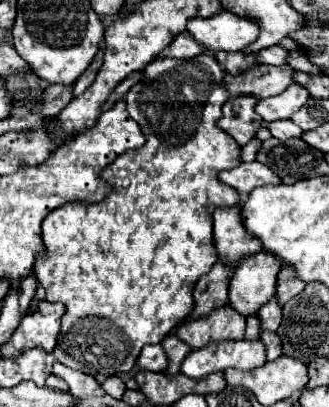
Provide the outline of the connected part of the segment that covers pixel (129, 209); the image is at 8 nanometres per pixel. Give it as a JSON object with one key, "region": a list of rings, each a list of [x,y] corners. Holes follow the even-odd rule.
{"region":[[[201,53],[193,59],[155,59],[155,61],[151,61],[143,69],[143,81],[137,83],[135,87],[131,87],[131,91],[125,95],[127,111],[139,123],[139,127],[145,135],[145,145],[137,151],[123,153],[123,157],[117,157],[115,163],[111,163],[111,165],[107,165],[107,169],[103,169],[103,179],[107,179],[107,183],[111,183],[111,193],[103,201],[93,203],[93,205],[89,205],[89,203],[69,203],[69,205],[63,205],[59,209],[51,211],[47,215],[47,219],[43,221],[41,239],[43,239],[43,245],[45,245],[45,253],[35,259],[35,269],[33,271],[35,271],[37,281],[47,291],[45,299],[47,301],[59,301],[59,303],[65,305],[65,315],[61,319],[61,331],[59,331],[59,337],[57,337],[57,345],[53,349],[53,355],[59,363],[63,363],[63,365],[67,365],[75,371],[93,375],[93,377],[97,377],[97,375],[111,377],[111,375],[119,375],[119,373],[129,373],[135,367],[143,345],[161,343],[177,325],[183,323],[183,317],[191,315],[191,311],[193,311],[193,287],[199,281],[199,277],[207,275],[209,269],[213,267],[213,263],[217,263],[217,249],[213,245],[213,211],[217,207],[235,205],[239,201],[239,193],[217,179],[219,171],[233,169],[241,163],[239,145],[235,143],[235,139],[231,139],[227,133],[223,133],[215,125],[215,121],[221,117],[223,103],[229,99],[229,93],[221,85],[221,79],[223,79],[223,69],[217,63],[217,59],[209,53]],[[119,179],[121,181],[127,179],[129,187],[127,189],[117,189]]]}

